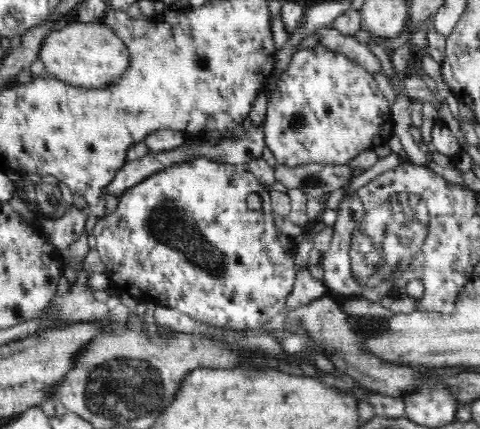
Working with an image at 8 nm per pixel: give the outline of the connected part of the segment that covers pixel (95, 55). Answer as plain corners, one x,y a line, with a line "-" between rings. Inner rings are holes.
68,20
62,30
52,30
42,46
40,58
47,75
65,84
84,89
102,90
116,84
128,69
130,54
126,45
116,37
112,29
99,23
83,24

